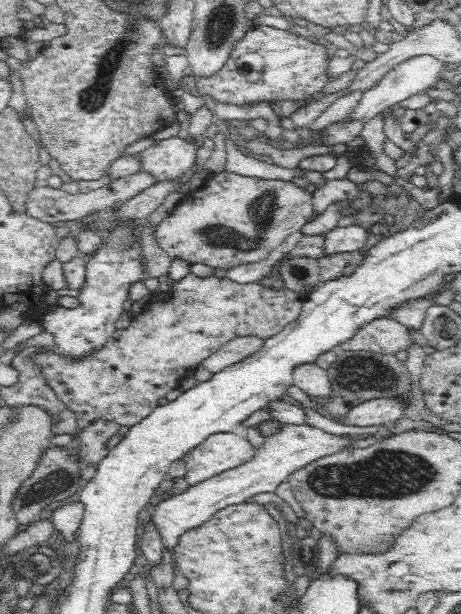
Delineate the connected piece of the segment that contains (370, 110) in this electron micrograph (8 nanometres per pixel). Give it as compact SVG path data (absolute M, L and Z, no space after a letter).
M416 54L398 64L394 64L380 80L378 85L362 92L360 103L352 112L351 119L362 123L375 121L381 114L385 115L389 107L412 97L414 94L431 88L438 80L440 72L445 68L444 63L431 54Z

